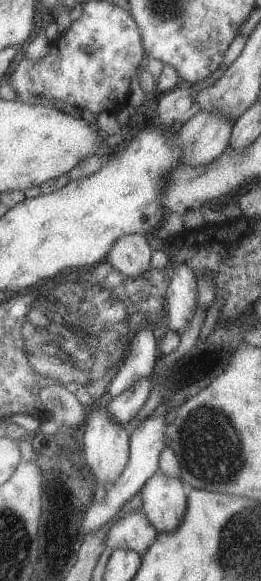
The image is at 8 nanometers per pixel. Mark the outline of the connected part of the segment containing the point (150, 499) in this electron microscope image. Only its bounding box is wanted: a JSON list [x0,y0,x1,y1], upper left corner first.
[140,470,186,533]

